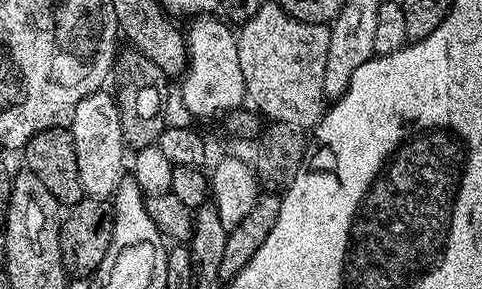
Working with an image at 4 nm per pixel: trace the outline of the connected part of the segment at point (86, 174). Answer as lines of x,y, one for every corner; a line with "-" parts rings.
101,89
78,101
70,130
74,137
74,154
78,156
78,178
82,181
85,196
111,200
121,180
126,177
126,146
117,97
112,93
107,95
106,92

